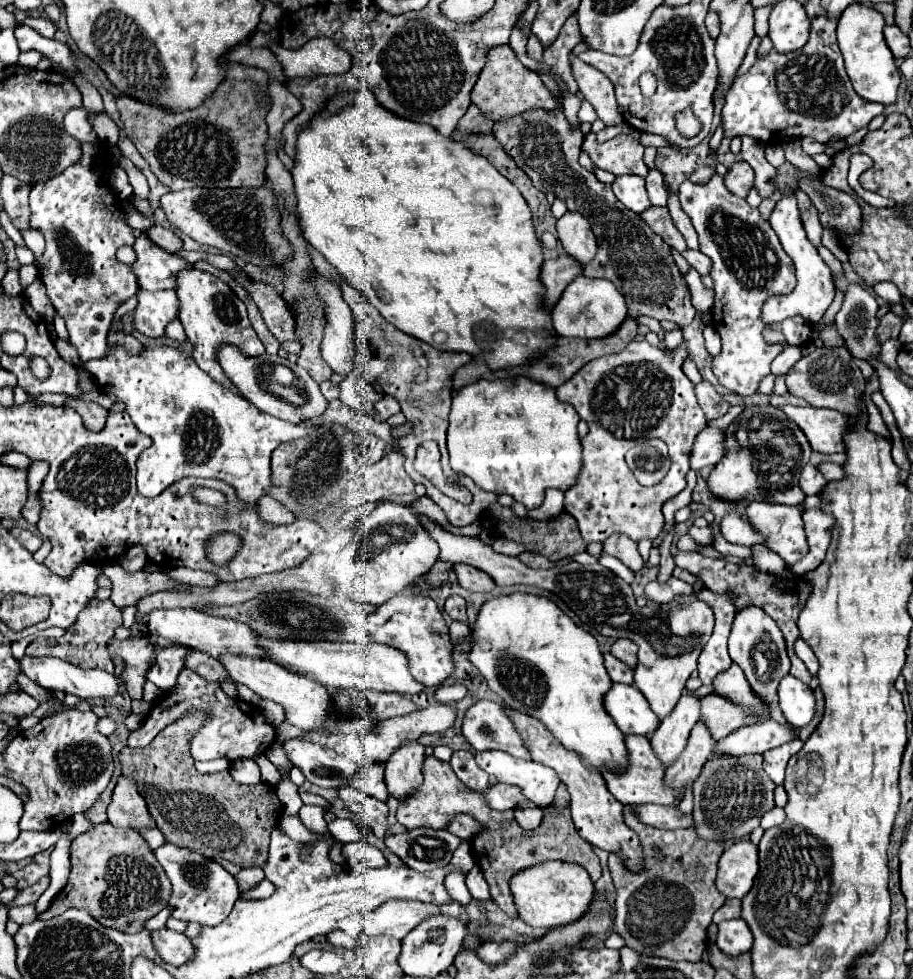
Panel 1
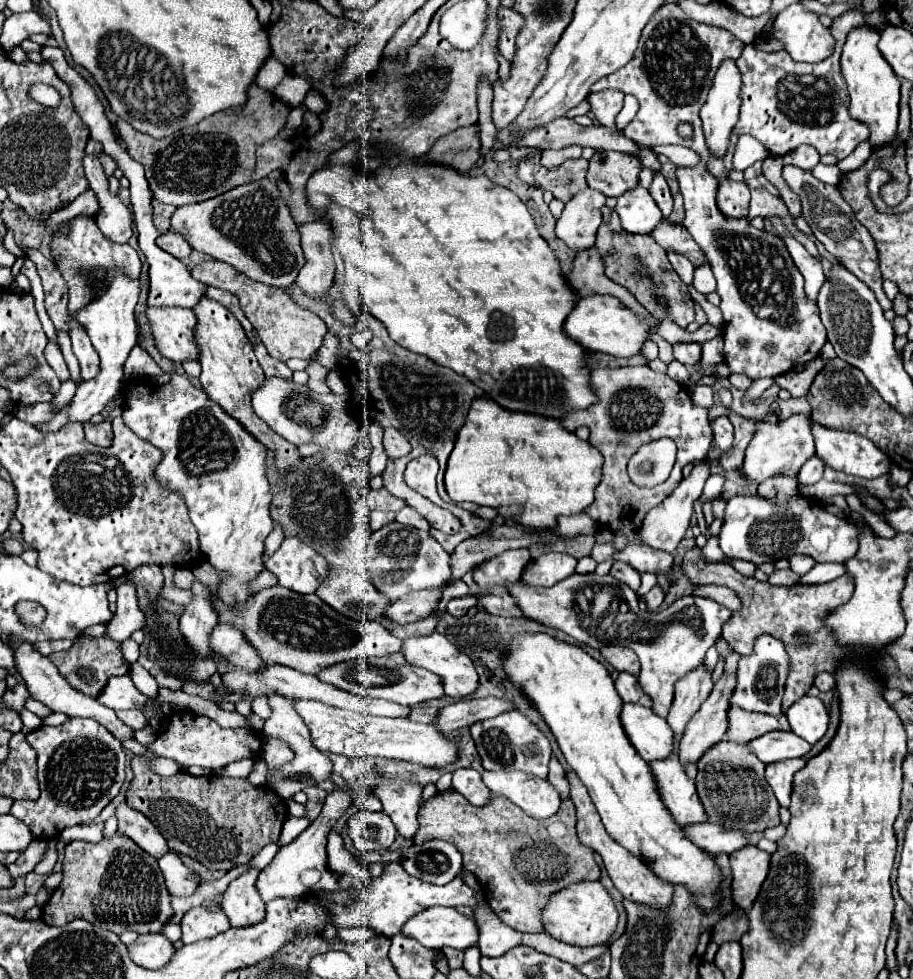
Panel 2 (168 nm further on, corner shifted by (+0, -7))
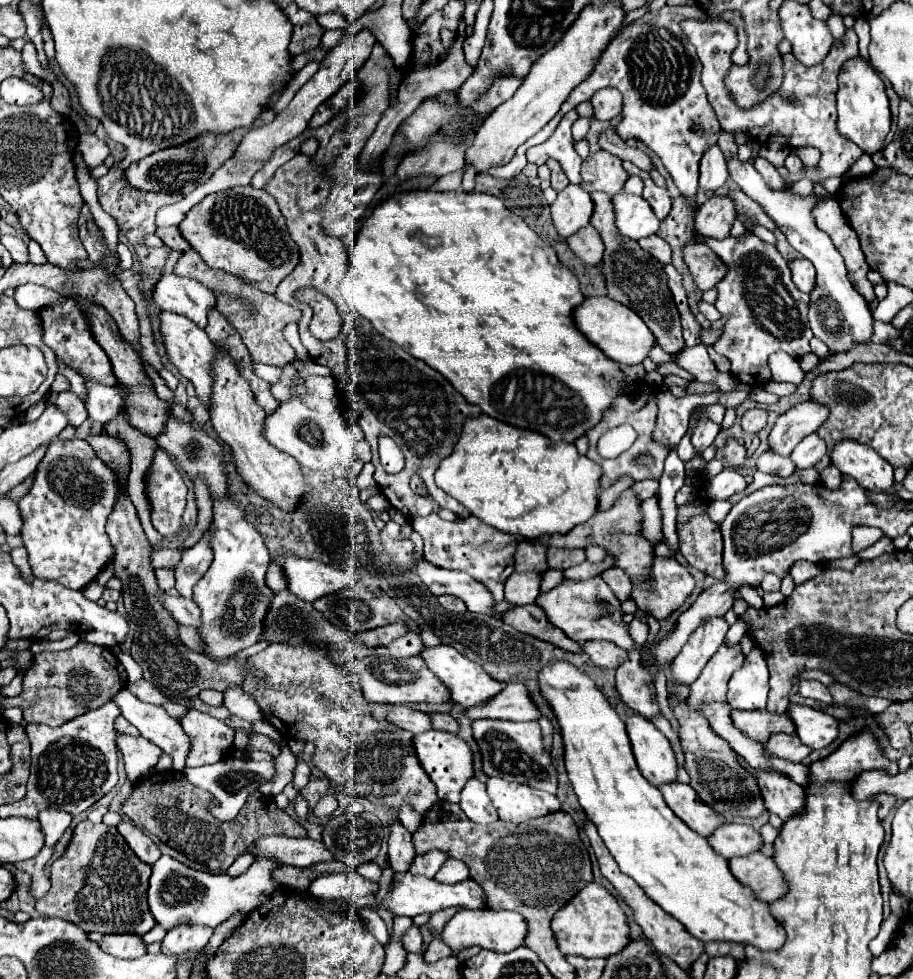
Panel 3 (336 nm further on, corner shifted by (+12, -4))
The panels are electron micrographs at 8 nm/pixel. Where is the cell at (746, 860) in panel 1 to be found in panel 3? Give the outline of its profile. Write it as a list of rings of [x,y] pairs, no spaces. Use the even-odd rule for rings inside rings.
[[[761,852],[733,858],[729,860],[729,868],[741,884],[749,886],[757,894],[759,900],[775,902],[789,892],[789,884],[785,882],[785,876],[777,868],[775,860]]]

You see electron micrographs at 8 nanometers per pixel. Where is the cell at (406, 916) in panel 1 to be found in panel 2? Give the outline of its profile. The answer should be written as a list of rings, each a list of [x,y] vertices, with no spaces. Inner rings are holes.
[[[427,907],[401,927],[401,935],[417,939],[425,947],[467,949],[477,943],[479,929],[473,919],[449,907]]]

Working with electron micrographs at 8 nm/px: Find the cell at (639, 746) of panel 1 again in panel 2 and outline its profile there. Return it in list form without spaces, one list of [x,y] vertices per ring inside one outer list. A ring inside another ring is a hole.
[[[671,753],[661,761],[651,761],[649,767],[663,805],[679,825],[707,821],[695,791],[695,781],[685,775],[683,767],[679,765],[677,753]]]

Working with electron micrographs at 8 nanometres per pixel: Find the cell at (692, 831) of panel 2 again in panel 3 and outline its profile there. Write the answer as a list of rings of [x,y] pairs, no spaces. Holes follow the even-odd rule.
[[[733,822],[721,826],[707,840],[709,840],[711,848],[727,860],[735,858],[735,856],[747,856],[751,852],[761,850],[761,846],[763,846],[763,838],[753,826],[733,824]]]

